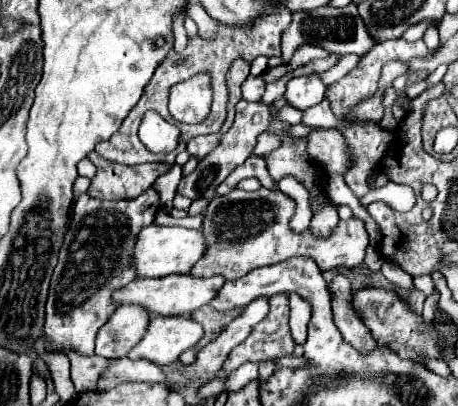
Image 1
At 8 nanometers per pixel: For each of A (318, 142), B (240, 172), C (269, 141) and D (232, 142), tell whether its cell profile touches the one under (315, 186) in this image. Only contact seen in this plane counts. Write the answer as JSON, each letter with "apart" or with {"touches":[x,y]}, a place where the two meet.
{"A":{"touches":[314,158]},"B":{"touches":[268,172]},"C":{"touches":[278,143]},"D":{"touches":[270,122]}}

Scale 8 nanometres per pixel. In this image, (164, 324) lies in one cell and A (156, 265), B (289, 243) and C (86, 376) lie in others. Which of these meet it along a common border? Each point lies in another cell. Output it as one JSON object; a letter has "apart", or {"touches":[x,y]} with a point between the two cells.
{"A":"apart","B":"apart","C":"apart"}

